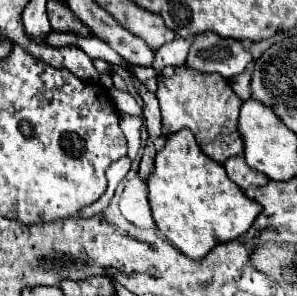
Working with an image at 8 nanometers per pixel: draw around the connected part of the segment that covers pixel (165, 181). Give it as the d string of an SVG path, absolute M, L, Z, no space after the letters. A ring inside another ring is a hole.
M179 130L167 138L167 144L155 156L155 170L147 178L147 188L149 204L159 232L167 236L173 242L173 246L177 246L191 260L203 260L217 244L225 244L243 236L263 210L255 200L247 198L235 182L229 182L229 176L225 174L219 162L211 160L201 152L189 130Z

